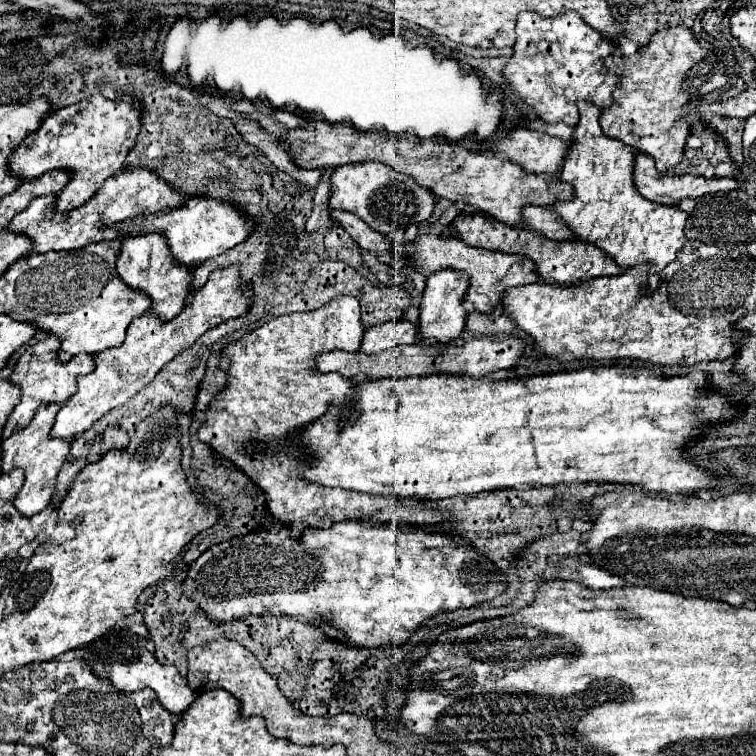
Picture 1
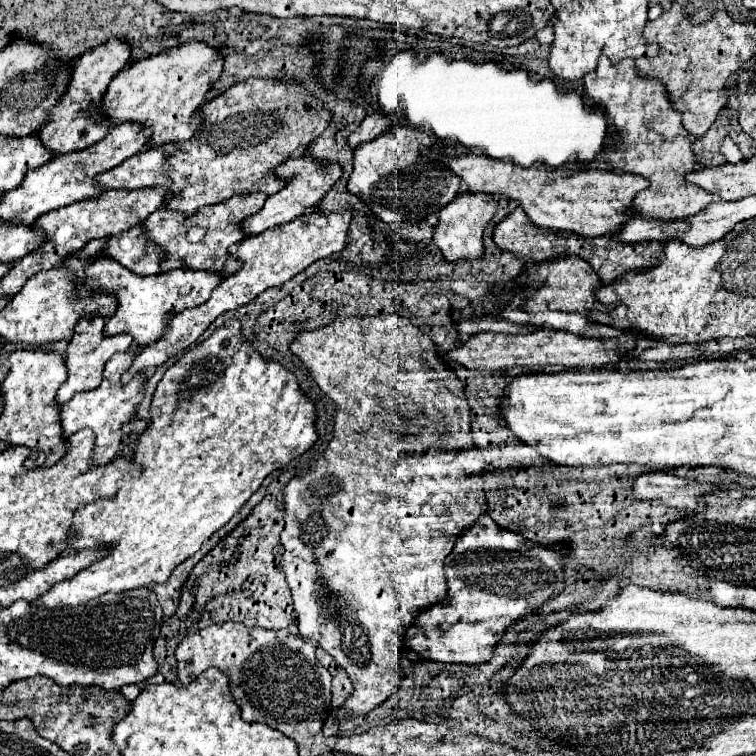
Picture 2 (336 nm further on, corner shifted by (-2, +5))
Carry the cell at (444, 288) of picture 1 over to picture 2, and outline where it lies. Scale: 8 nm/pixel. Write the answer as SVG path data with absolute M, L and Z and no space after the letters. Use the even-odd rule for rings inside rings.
M460 193L450 205L446 205L438 213L438 227L434 229L434 243L442 251L444 259L450 263L460 263L468 259L480 259L484 255L482 247L482 231L486 223L492 219L498 203L492 195L480 193Z

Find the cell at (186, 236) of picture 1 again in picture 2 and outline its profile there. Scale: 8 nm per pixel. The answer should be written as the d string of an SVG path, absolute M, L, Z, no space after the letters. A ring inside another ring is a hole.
M300 155L300 157L294 157L294 159L288 159L288 161L280 163L280 165L274 169L274 175L276 175L278 179L282 179L286 185L284 185L284 189L278 191L276 195L270 195L270 197L266 199L264 207L262 207L258 213L254 213L254 215L250 215L250 217L246 217L246 219L242 221L240 229L242 229L246 235L256 235L256 233L262 233L262 231L266 231L266 229L270 229L270 227L278 227L278 225L282 225L282 223L290 223L290 221L294 221L296 217L300 217L302 213L314 209L314 207L318 205L318 201L324 197L324 193L340 179L342 169L340 169L340 165L336 165L336 163L322 165L322 163L316 163L316 161L310 159L310 157Z

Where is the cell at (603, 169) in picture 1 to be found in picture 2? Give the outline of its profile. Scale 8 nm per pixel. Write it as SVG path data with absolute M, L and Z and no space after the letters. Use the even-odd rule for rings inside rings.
M602 55L595 71L584 77L584 87L594 105L600 107L614 125L614 145L606 147L606 161L624 173L642 175L650 183L650 187L634 197L630 211L636 213L636 217L686 221L714 201L714 195L684 181L684 175L694 171L696 163L690 151L690 135L682 127L680 113L672 111L666 91L658 79L638 77L634 59L613 65L607 56Z

